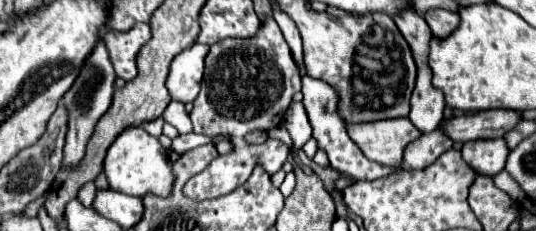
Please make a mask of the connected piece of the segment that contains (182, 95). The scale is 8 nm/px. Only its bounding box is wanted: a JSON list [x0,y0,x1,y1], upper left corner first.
[166,44,210,102]

